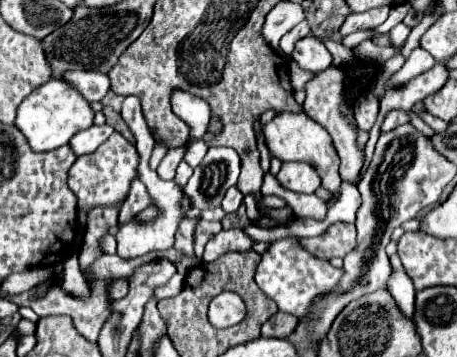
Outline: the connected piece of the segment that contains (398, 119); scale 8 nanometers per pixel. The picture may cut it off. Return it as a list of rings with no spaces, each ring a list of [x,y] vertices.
[[[393,109],[393,111],[389,111],[389,113],[385,115],[385,119],[383,119],[383,123],[381,123],[381,131],[391,131],[391,129],[403,125],[403,123],[409,123],[409,121],[411,121],[411,117],[409,117],[407,111]]]

